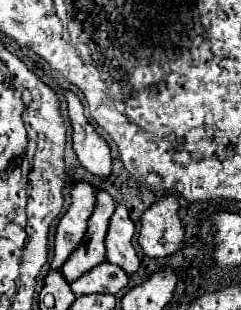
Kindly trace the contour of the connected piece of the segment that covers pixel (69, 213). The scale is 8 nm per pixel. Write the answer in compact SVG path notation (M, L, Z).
M78 182L72 188L72 204L62 216L56 240L54 240L54 260L50 264L52 270L60 270L64 260L82 244L86 230L88 230L88 216L92 216L92 208L96 206L96 190L86 184Z

